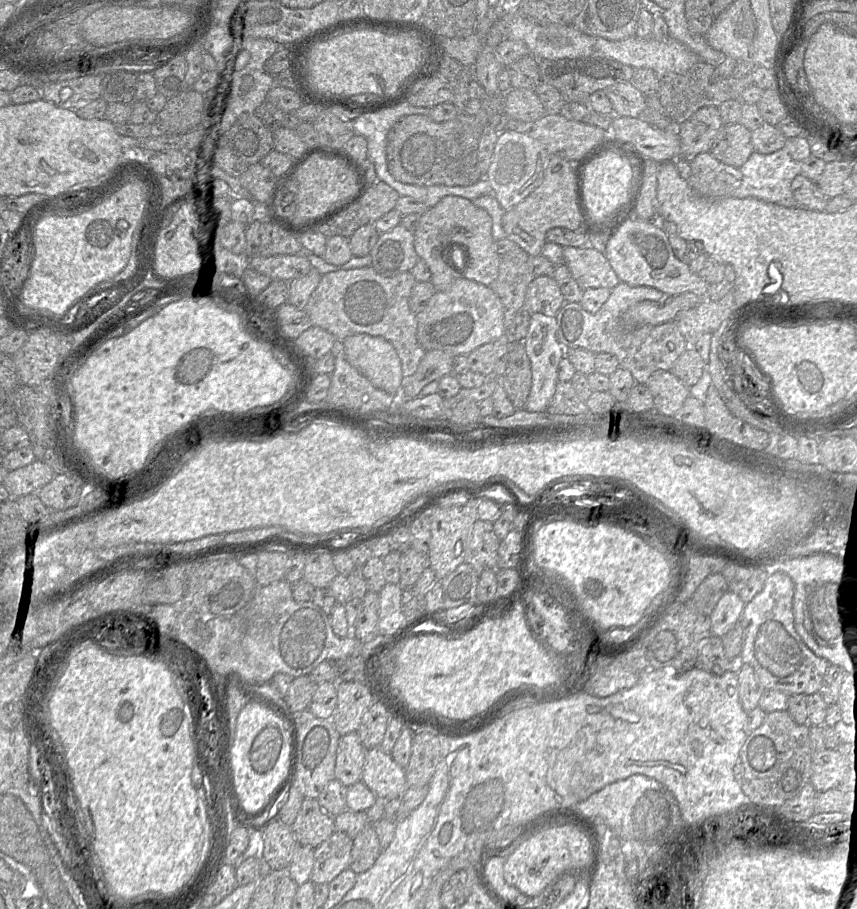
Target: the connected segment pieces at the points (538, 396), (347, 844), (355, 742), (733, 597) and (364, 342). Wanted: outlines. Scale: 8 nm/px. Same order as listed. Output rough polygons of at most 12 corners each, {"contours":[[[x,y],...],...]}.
{"contours":[[[532,313],[524,347],[532,385],[524,409],[546,411],[566,349],[556,316]],[[334,831],[314,848],[310,880],[328,884],[350,866],[353,839]],[[357,732],[341,735],[335,778],[362,779],[367,749]],[[727,592],[711,618],[712,635],[723,637],[740,621],[745,603]],[[359,333],[343,340],[350,365],[375,387],[399,395],[394,346]]]}

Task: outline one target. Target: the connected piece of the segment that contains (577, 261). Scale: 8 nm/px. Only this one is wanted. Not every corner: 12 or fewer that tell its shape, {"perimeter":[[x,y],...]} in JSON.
{"perimeter":[[587,245],[563,247],[572,277],[583,289],[616,287],[605,254]]}

